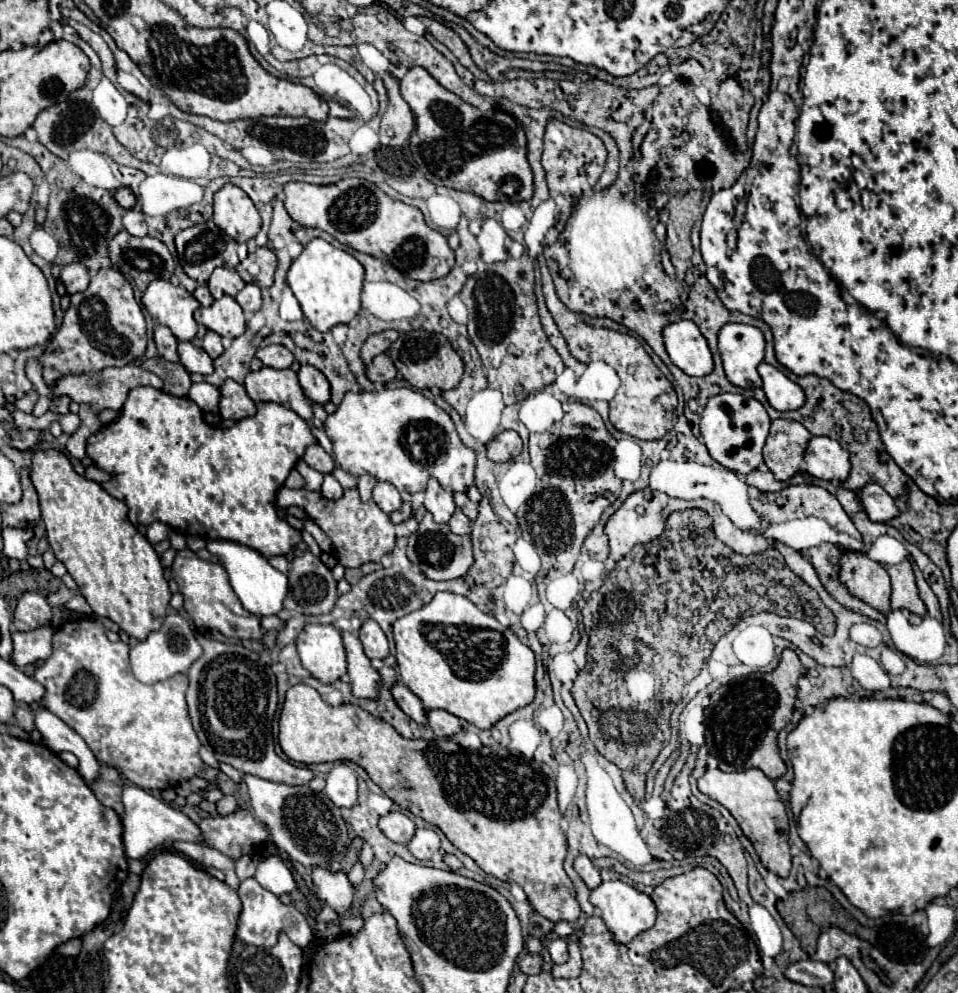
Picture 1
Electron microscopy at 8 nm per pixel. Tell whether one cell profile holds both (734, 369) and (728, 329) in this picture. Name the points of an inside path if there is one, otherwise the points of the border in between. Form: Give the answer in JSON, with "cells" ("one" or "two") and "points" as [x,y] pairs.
{"cells":"one","points":[[732,344]]}

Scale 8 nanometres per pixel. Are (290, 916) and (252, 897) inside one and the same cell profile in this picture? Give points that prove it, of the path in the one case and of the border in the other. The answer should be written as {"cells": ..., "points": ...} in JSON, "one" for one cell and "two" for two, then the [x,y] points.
{"cells":"one","points":[[271,913]]}

